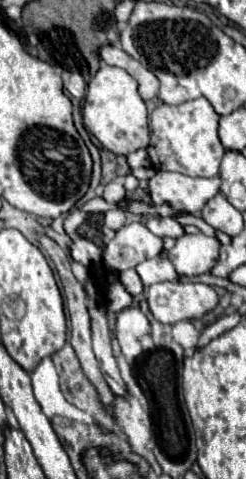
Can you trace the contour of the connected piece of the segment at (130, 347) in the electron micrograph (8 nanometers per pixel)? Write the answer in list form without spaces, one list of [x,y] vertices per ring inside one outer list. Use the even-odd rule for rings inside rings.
[[[127,307],[117,315],[117,339],[129,363],[133,363],[137,355],[141,355],[143,349],[139,339],[149,331],[151,331],[149,321],[139,307]]]

